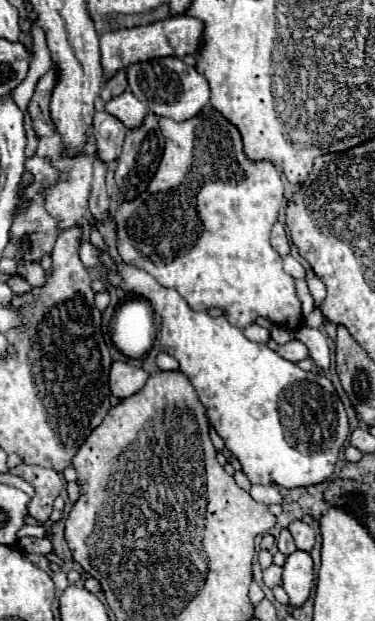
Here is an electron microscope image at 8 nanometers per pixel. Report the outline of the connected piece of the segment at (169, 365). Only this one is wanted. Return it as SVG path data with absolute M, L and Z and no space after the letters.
M159 353L157 355L157 367L161 371L179 371L179 363L171 355L167 355L167 353Z

